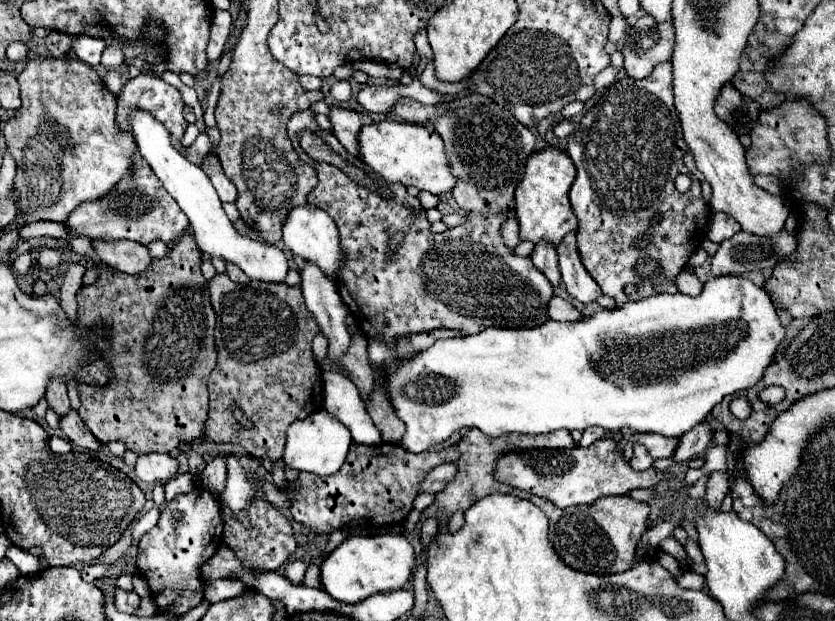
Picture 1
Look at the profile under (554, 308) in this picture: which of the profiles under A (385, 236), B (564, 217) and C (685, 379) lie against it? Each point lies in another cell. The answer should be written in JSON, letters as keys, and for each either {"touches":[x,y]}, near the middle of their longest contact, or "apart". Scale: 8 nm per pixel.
{"A":{"touches":[547,306]},"B":"apart","C":{"touches":[565,321]}}

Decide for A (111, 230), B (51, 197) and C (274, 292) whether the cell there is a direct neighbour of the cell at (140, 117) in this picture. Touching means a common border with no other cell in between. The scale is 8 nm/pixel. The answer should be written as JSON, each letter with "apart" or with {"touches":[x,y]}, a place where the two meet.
{"A":{"touches":[164,188]},"B":{"touches":[133,139]},"C":{"touches":[267,281]}}

